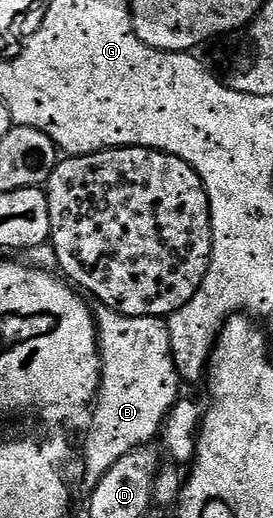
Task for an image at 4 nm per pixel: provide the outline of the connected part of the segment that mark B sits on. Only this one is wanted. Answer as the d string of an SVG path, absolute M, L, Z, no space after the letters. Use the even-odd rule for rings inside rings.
M95 307L95 320L98 330L98 352L101 354L101 386L95 397L92 426L82 448L82 494L89 496L92 490L107 474L112 466L132 450L147 447L161 433L166 416L180 398L182 379L176 370L174 351L171 348L171 335L168 334L166 320L157 316L128 316L108 307Z

